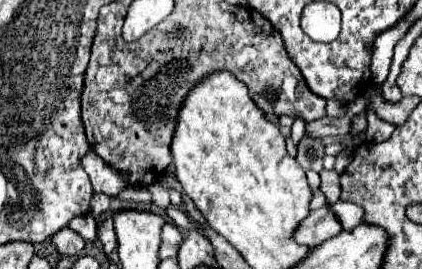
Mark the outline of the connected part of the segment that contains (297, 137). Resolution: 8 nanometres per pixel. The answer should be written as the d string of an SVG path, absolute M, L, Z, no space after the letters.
M295 119L294 123L291 127L291 139L294 143L294 145L297 147L301 141L301 139L305 135L305 127L306 122L303 119Z

